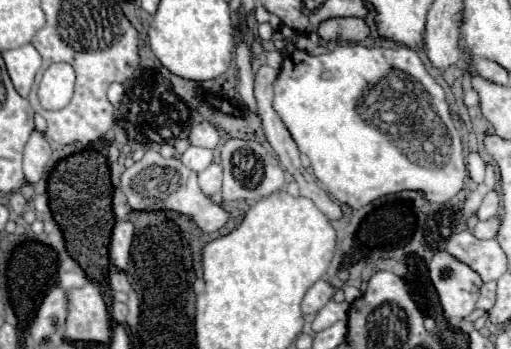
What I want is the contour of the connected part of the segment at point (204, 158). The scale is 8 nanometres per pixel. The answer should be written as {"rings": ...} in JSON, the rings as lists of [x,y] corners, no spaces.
{"rings":[[[189,146],[183,156],[181,156],[181,162],[191,168],[193,172],[201,172],[205,170],[211,162],[213,162],[213,150],[207,150],[207,148],[199,148],[199,146]]]}

